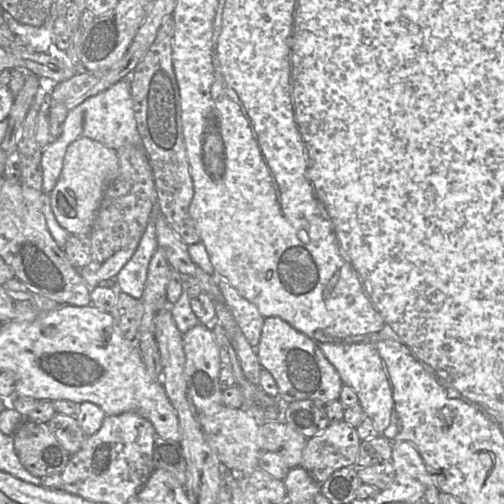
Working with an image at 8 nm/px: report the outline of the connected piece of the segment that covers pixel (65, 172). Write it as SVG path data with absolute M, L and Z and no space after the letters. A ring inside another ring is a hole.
M86 137L72 142L66 150L58 181L49 193L51 209L60 226L70 234L89 235L105 189L117 177L118 170L116 150Z

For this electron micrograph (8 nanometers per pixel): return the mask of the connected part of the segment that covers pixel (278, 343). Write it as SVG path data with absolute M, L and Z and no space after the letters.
M277 316L264 319L261 336L255 347L260 365L268 370L279 389L279 399L287 405L293 401L310 399L327 404L340 397L343 381L320 347L307 335L293 328Z

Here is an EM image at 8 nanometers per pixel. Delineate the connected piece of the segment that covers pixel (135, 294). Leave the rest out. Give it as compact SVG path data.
M151 213L136 251L116 276L117 291L122 291L137 300L141 298L147 280L149 263L157 249L155 216Z

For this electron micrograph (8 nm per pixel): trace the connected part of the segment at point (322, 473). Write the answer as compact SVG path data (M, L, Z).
M344 419L330 422L321 433L307 439L300 466L322 484L336 470L355 465L360 442L356 429Z

